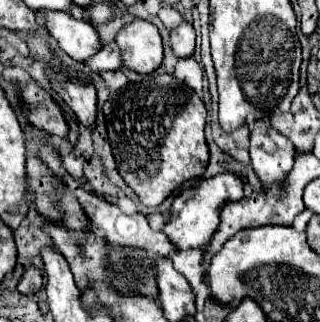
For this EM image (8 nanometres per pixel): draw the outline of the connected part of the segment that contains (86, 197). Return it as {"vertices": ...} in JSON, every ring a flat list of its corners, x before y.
{"vertices":[[64,181,66,187,74,193,74,197,80,201,84,213,88,215,90,223,98,229,102,229,106,233,106,239,110,245,122,245,122,247,138,247,142,251,146,251,148,255,156,255,156,257,168,257,170,251,174,251,172,243,168,243,168,237,162,231,152,231,146,217,142,213,134,213,134,215,126,215,118,209,118,205,112,205,96,195,90,195,88,191,84,191,80,187,80,183,76,181]]}

